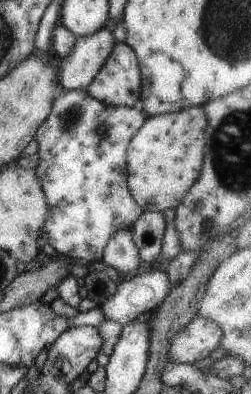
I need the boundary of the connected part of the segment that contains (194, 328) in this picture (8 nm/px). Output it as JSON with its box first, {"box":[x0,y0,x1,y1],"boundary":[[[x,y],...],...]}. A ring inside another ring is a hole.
{"box":[168,317,227,364],"boundary":[[[196,317],[184,330],[174,334],[168,360],[194,364],[208,358],[216,348],[226,343],[227,335],[216,322],[204,317]]]}

